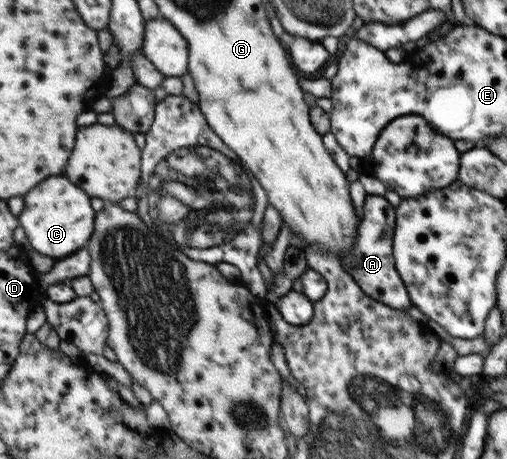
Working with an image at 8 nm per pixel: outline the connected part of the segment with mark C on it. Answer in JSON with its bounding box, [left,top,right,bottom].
[19,175,95,257]

